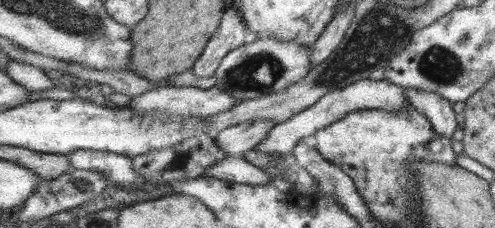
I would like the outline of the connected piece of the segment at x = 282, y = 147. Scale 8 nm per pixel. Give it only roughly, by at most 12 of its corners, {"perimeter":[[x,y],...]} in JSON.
{"perimeter":[[366,78],[275,124],[255,150],[291,153],[359,109],[399,112],[401,87]]}

